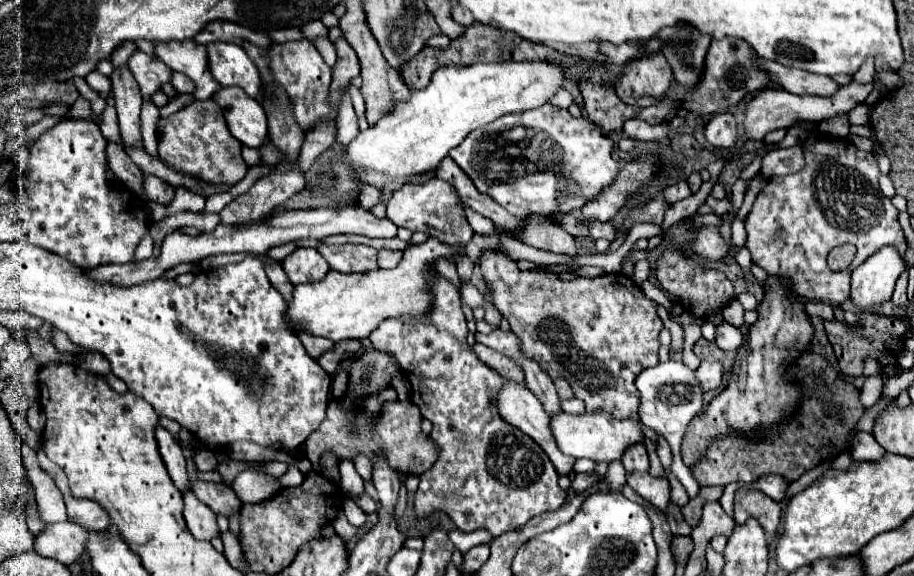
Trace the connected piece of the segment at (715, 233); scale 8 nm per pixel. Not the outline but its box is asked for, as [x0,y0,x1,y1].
[692,226,728,260]

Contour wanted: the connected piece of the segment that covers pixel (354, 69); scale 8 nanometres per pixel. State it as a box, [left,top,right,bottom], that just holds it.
[334,38,360,82]

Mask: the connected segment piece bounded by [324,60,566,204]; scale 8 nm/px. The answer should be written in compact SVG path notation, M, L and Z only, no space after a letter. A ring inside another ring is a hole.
M490 62L490 64L472 64L472 66L444 66L432 74L430 84L424 90L412 92L410 102L398 104L394 112L382 116L376 126L370 126L366 132L360 132L356 140L350 142L344 160L334 160L332 170L336 174L334 190L326 192L326 202L334 204L338 200L346 200L356 196L358 190L364 186L356 176L358 170L376 170L390 176L408 176L408 174L422 174L434 170L442 158L458 146L474 128L490 124L492 120L510 114L510 112L524 112L546 104L562 86L566 74L562 64L554 62Z

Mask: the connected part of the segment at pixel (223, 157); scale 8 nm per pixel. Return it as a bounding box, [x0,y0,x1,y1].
[158,100,248,186]

